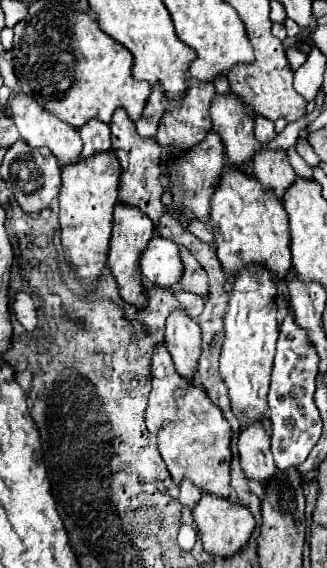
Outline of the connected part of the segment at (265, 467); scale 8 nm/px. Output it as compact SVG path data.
M253 423L253 427L241 427L239 457L247 477L265 485L273 473L275 463L269 449L269 431L265 423Z

